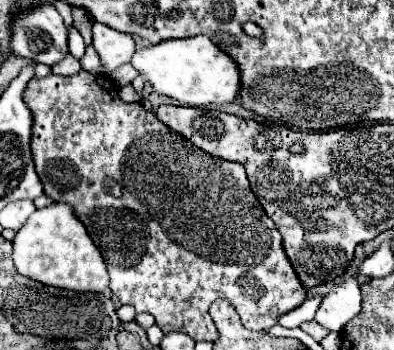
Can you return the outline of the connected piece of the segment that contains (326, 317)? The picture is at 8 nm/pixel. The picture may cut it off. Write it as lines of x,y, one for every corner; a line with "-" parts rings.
362,272
346,278
342,284
336,284
322,300
316,310
316,322
330,332
340,334
344,326
360,312
360,284
358,276

